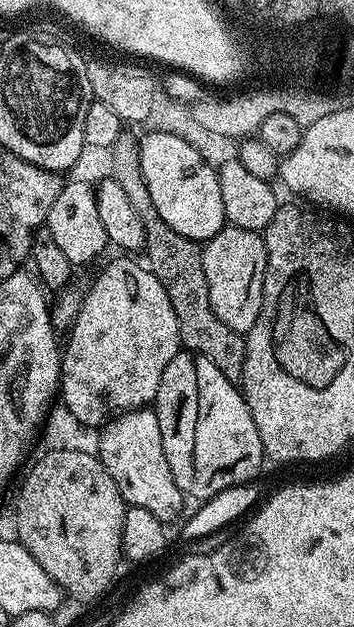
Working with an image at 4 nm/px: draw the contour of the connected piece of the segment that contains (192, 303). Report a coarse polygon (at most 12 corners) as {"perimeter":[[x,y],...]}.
{"perimeter":[[140,141],[107,151],[181,345],[240,383],[245,339],[211,308],[201,246],[151,200]]}

